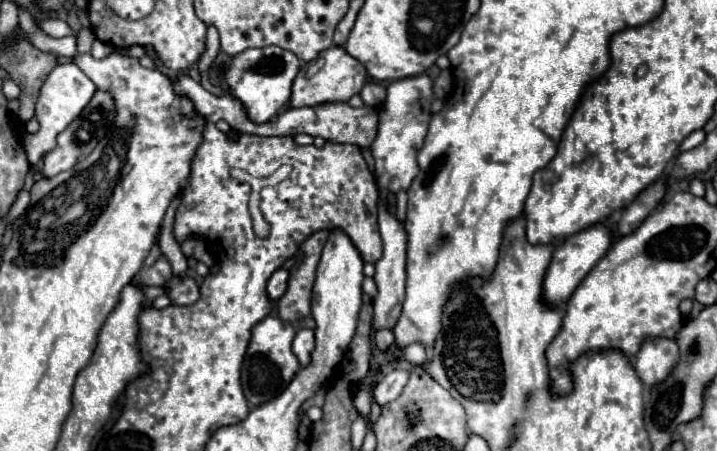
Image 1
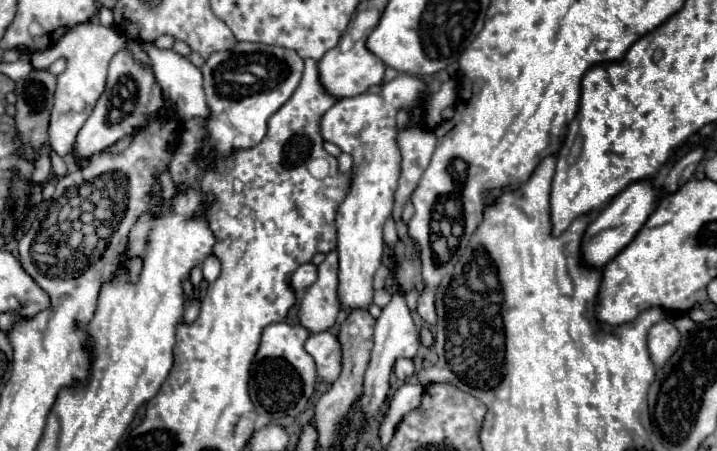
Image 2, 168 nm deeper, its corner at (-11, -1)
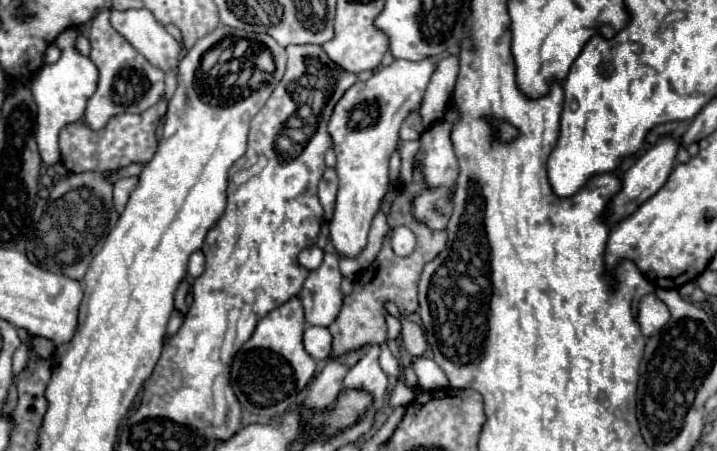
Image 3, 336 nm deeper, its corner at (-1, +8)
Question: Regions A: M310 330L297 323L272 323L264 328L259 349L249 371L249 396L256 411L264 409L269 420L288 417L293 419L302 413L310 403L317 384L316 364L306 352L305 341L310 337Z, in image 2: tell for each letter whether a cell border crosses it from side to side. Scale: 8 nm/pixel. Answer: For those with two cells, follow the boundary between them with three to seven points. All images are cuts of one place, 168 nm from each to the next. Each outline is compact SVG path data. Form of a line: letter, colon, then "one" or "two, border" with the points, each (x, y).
A: one

